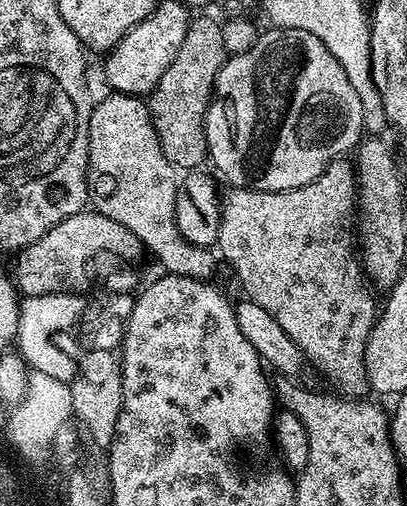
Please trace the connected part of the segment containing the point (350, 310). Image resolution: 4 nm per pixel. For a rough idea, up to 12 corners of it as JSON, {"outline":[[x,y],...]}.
{"outline":[[356,169],[225,191],[215,247],[348,398],[378,315]]}

